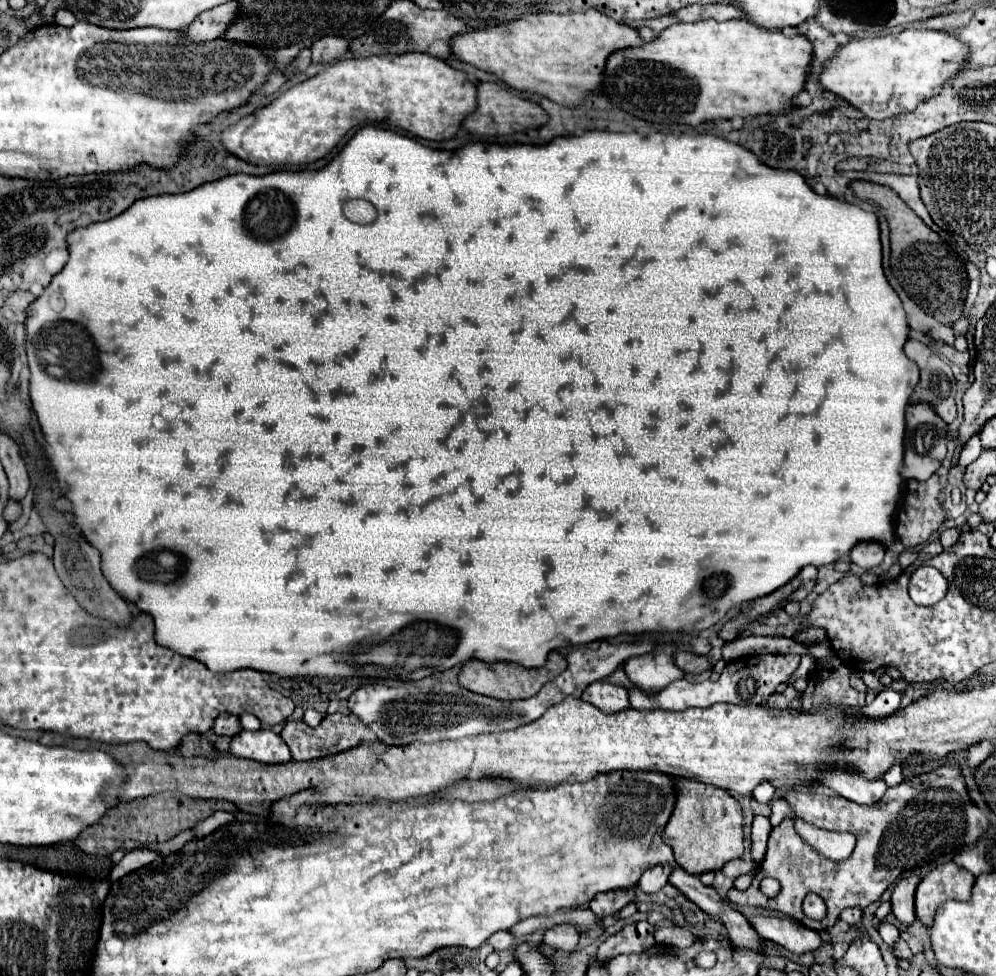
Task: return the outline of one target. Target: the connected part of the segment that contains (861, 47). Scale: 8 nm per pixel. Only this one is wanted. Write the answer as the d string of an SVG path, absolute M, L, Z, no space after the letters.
M907 28L899 34L889 34L889 36L851 38L829 58L823 72L819 74L819 82L825 90L843 98L847 104L863 112L867 118L885 120L903 112L913 112L921 100L927 100L927 96L935 96L935 92L939 92L943 82L961 70L963 60L965 60L965 48L963 44L959 44L959 40L955 40L955 36L947 32Z

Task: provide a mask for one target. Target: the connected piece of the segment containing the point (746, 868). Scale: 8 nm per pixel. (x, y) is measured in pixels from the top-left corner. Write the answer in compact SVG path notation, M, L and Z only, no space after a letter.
M739 858L739 860L733 860L733 862L729 862L727 866L723 866L723 870L721 870L721 872L723 872L727 878L735 880L737 876L751 872L755 866L757 866L755 862L747 862L747 860L741 860L741 858Z

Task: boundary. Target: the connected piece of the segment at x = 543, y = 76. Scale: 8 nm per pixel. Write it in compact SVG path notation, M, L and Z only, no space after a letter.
M585 10L585 12L563 12L563 14L555 14L555 12L525 14L497 26L463 32L449 40L449 48L459 62L491 72L515 90L541 94L563 106L577 106L589 92L599 88L599 76L603 74L603 64L607 56L619 48L639 46L641 42L643 40L639 38L635 28L615 22L613 18L605 16L599 10Z

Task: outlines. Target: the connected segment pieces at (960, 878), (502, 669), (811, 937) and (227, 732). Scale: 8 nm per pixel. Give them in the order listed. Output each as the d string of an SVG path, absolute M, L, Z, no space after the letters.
M947 862L931 870L917 886L915 916L923 926L933 924L933 916L939 904L947 900L969 900L975 876L955 862Z
M551 652L545 666L541 668L523 668L519 664L513 662L481 662L481 660L467 660L461 666L459 672L459 684L475 694L483 694L483 696L491 696L491 698L499 698L499 700L515 700L515 698L531 698L543 682L553 680L555 676L559 676L563 670L567 668L565 658L559 652Z
M751 916L749 924L755 928L755 932L759 932L761 938L771 940L795 954L811 952L821 946L821 936L815 930L809 930L791 918Z
M221 714L215 718L215 724L213 724L213 732L217 736L235 736L239 732L239 720L237 716L233 714Z

